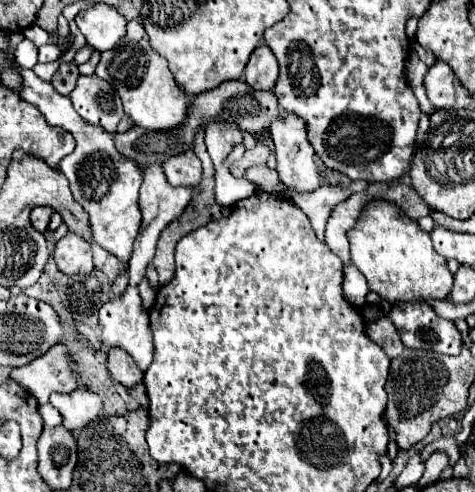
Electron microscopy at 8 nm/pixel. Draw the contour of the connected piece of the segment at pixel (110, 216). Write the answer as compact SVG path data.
M28 69L18 71L24 77L20 97L40 107L48 123L64 127L76 139L76 149L70 155L66 155L58 167L68 177L74 199L84 207L84 211L90 217L94 243L98 243L108 253L116 255L120 261L128 263L132 243L140 229L140 209L138 209L138 189L142 185L140 167L132 159L124 159L124 155L116 151L112 135L100 131L98 127L92 127L90 123L84 123L84 119L80 119L80 115L74 111L68 97L58 95L58 91L50 83L42 81L34 71Z

